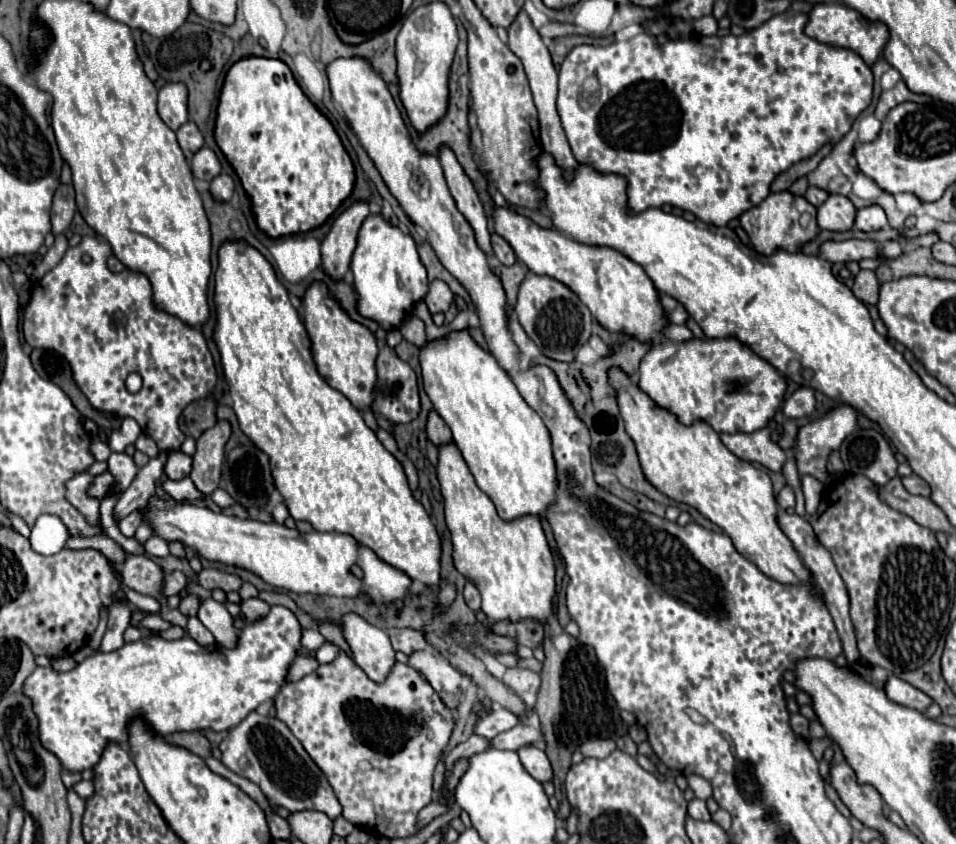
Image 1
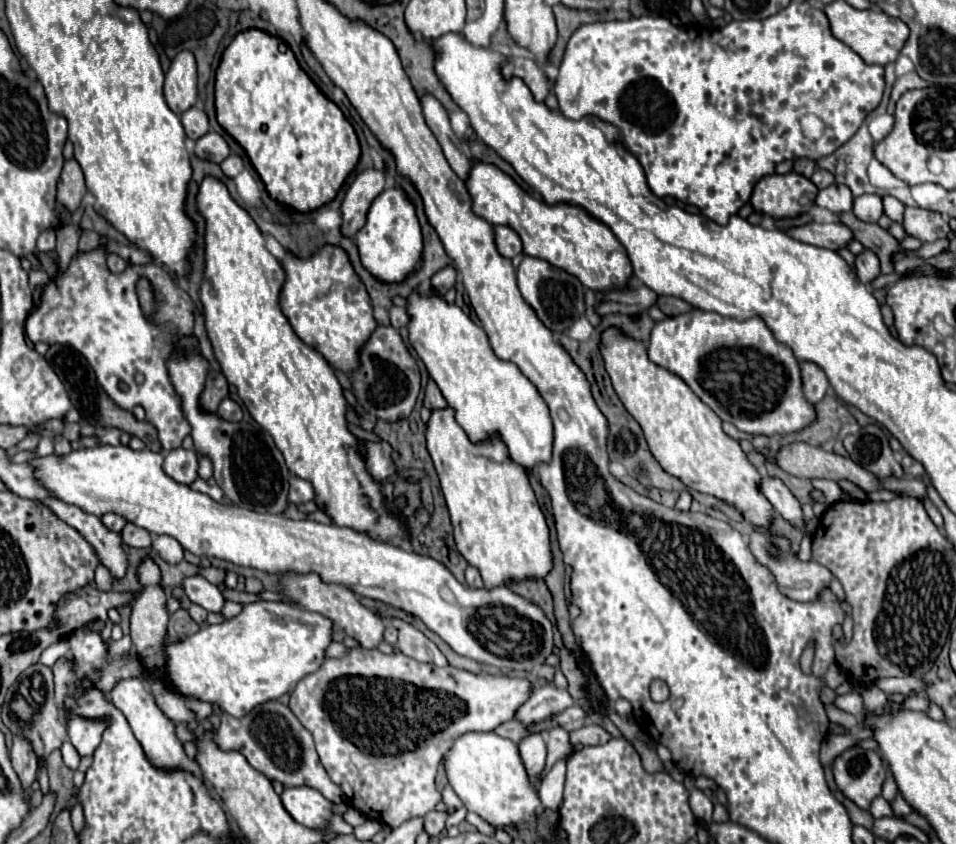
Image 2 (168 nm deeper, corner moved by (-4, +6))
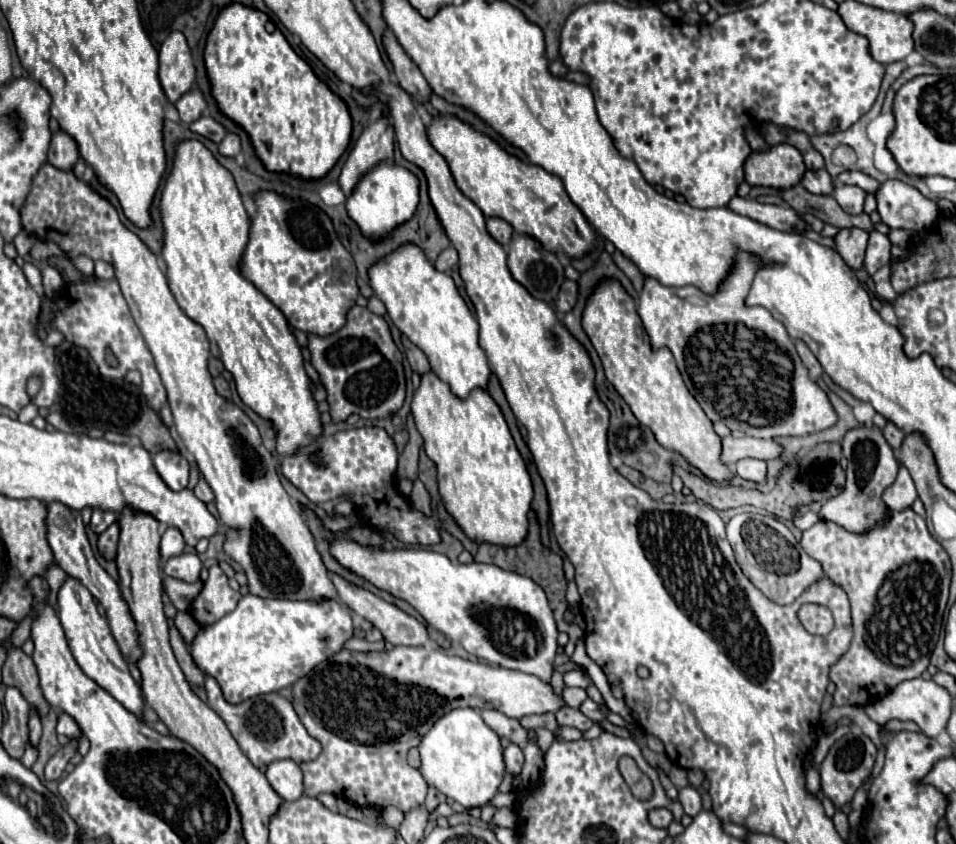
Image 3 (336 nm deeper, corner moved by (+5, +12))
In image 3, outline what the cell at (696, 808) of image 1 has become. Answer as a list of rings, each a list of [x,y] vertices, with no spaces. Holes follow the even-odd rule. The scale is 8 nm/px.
[[[685,786],[679,790],[679,802],[689,816],[697,816],[701,812],[701,796],[693,786]]]

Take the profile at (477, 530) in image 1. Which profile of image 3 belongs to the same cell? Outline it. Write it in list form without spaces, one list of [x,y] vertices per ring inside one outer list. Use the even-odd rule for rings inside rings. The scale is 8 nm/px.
[[[429,370],[421,376],[421,384],[415,390],[411,410],[415,416],[415,426],[425,440],[425,452],[437,466],[439,494],[445,502],[445,508],[459,522],[463,532],[475,542],[491,542],[501,546],[521,544],[521,540],[527,536],[527,512],[533,500],[531,478],[503,418],[503,412],[491,394],[485,388],[475,388],[467,398],[457,398],[449,384],[443,382],[433,370]]]

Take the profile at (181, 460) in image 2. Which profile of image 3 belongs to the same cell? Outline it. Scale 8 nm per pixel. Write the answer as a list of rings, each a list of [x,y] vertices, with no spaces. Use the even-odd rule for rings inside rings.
[[[163,450],[159,454],[155,454],[153,460],[159,476],[163,478],[163,482],[171,488],[171,490],[183,490],[189,482],[189,464],[187,460],[179,454],[179,452],[171,452],[171,450]]]

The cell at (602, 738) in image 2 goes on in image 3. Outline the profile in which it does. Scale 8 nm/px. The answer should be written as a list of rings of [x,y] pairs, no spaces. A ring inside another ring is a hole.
[[[563,706],[557,712],[557,722],[559,726],[575,726],[579,730],[589,730],[593,726],[593,722],[579,708],[569,708],[569,706]]]

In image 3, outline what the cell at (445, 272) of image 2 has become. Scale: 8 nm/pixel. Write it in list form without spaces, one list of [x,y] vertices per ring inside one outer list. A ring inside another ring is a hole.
[[[449,246],[449,248],[445,248],[445,250],[439,254],[439,258],[435,260],[435,268],[437,268],[437,270],[443,270],[443,272],[449,272],[449,270],[457,264],[457,260],[459,260],[457,250],[455,250],[453,246]]]

